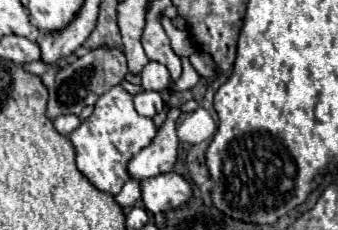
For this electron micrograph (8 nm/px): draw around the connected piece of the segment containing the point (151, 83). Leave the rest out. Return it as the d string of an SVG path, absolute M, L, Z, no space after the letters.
M148 62L142 70L142 88L164 92L172 84L168 68L160 62Z

